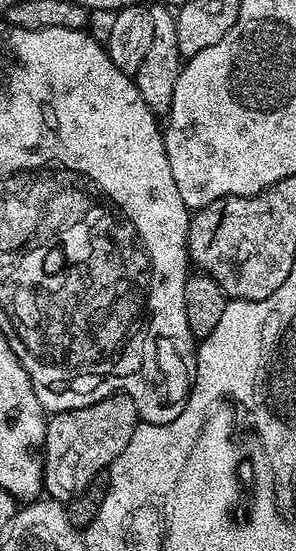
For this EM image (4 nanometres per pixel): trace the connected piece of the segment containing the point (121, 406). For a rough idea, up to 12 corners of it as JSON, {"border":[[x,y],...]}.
{"border":[[126,393],[53,414],[44,493],[69,503],[140,424]]}

